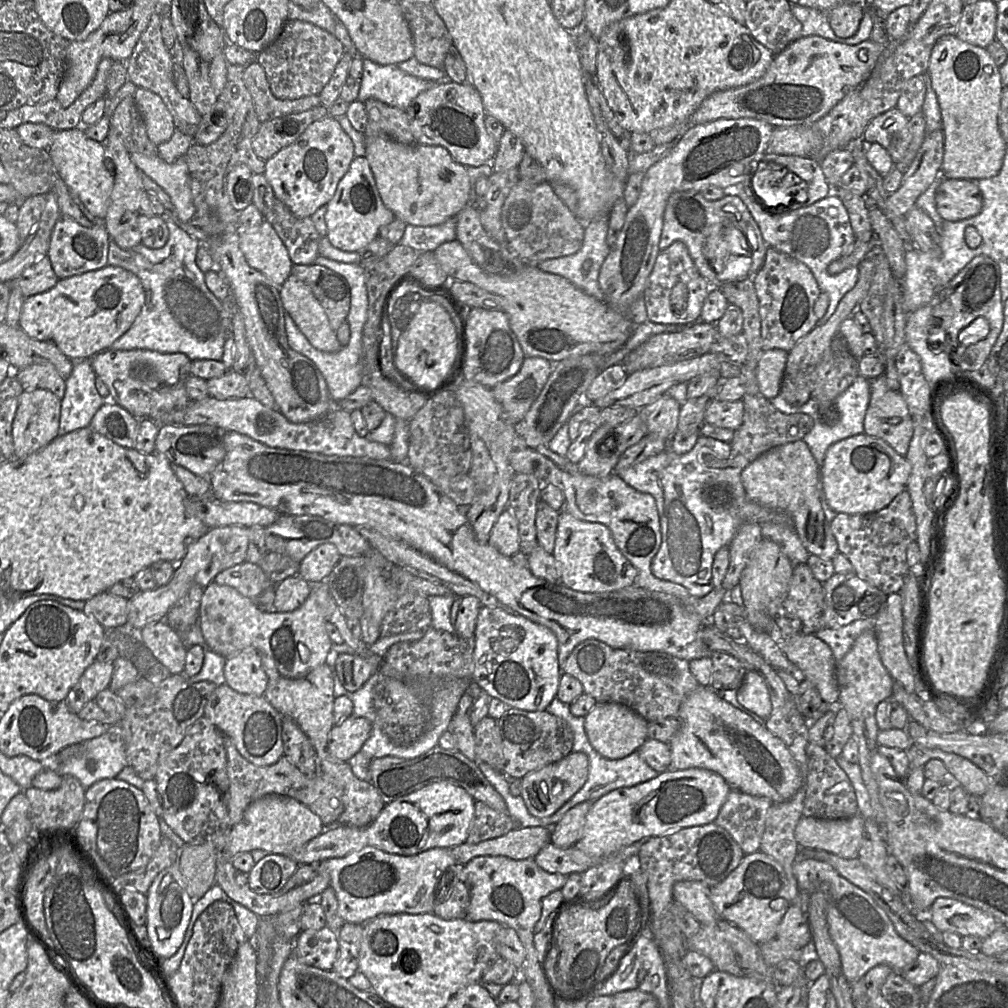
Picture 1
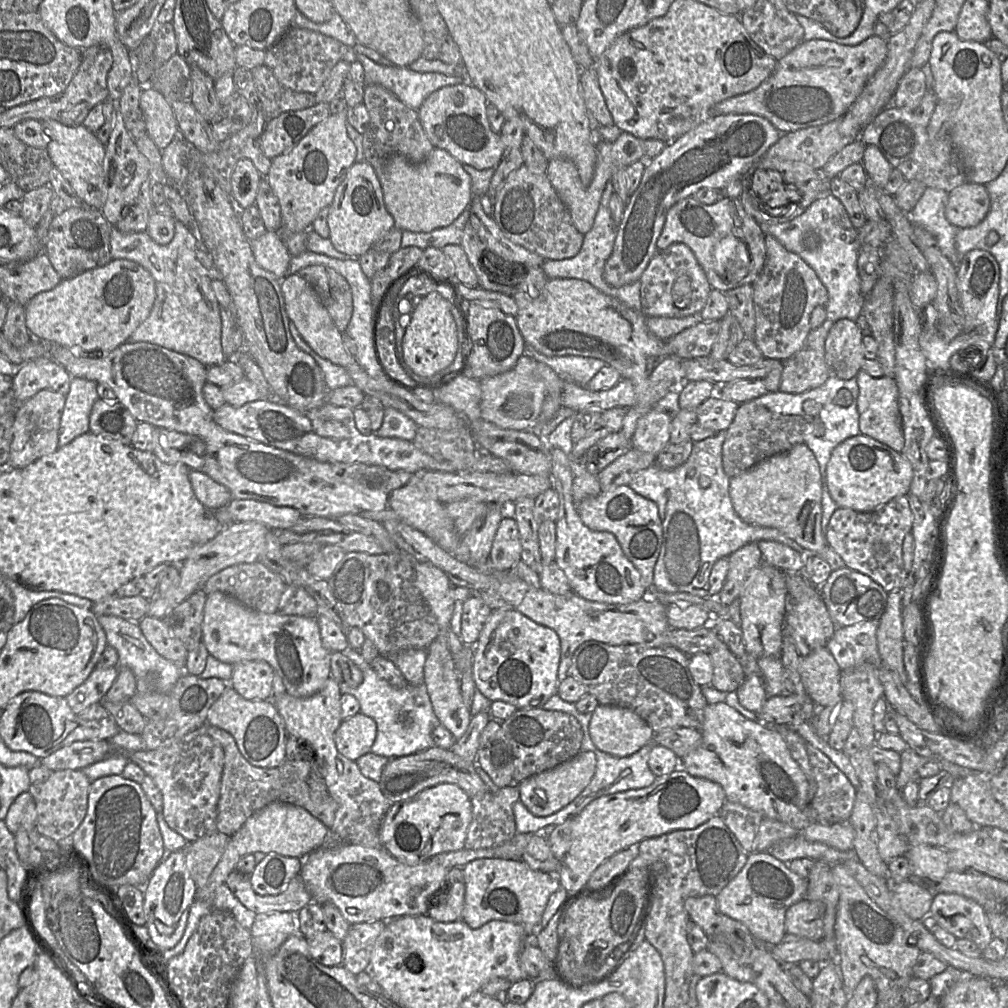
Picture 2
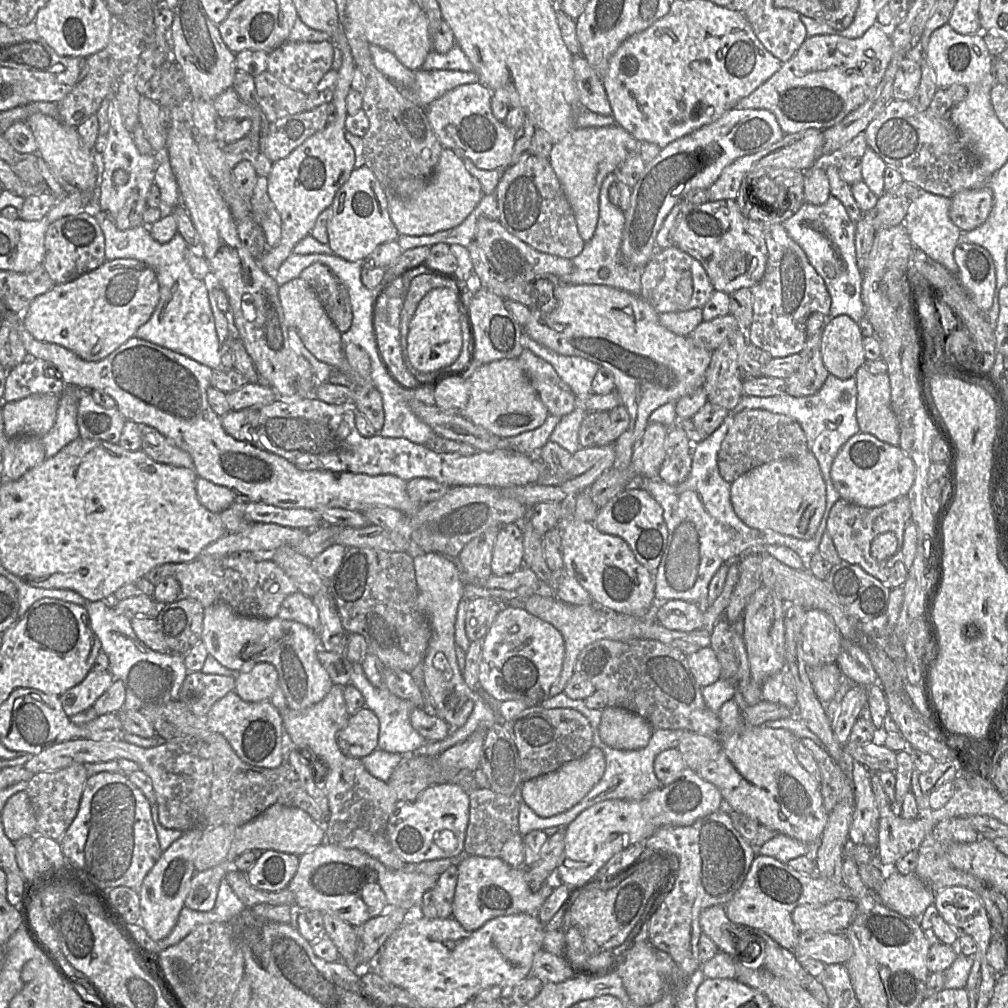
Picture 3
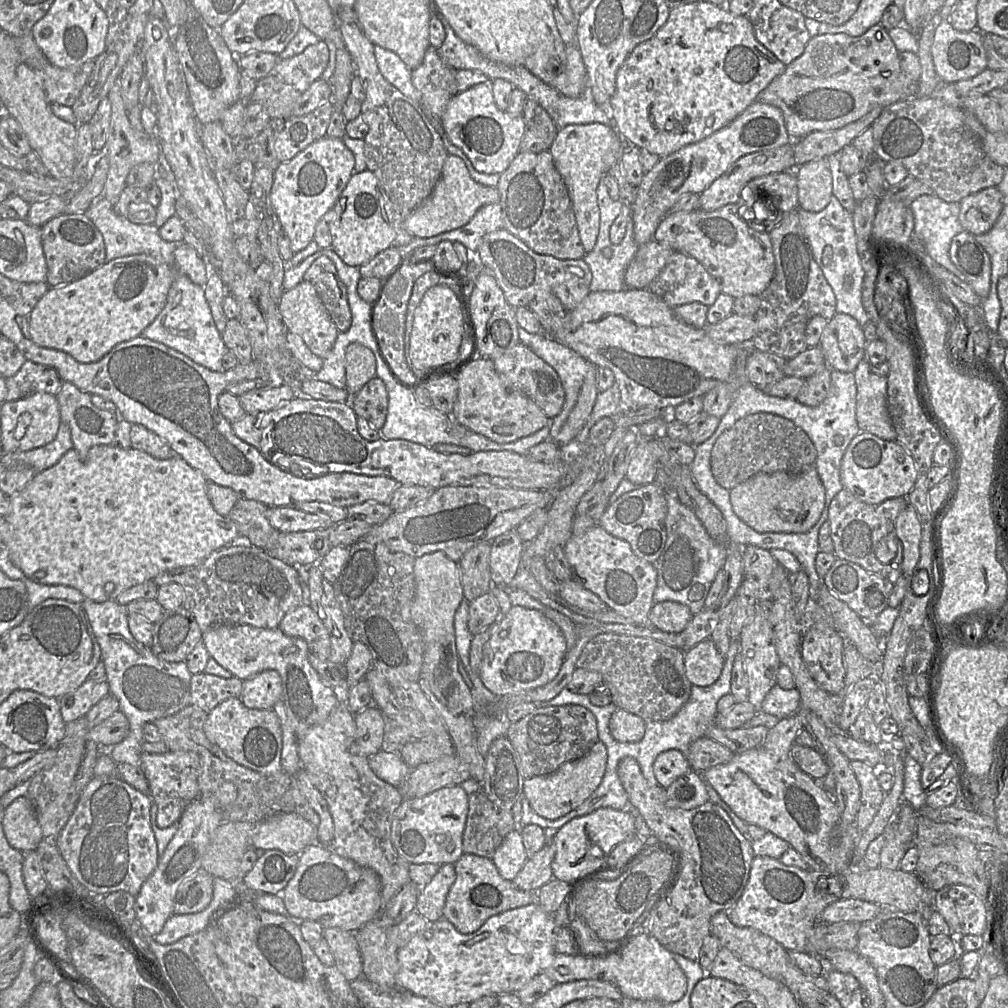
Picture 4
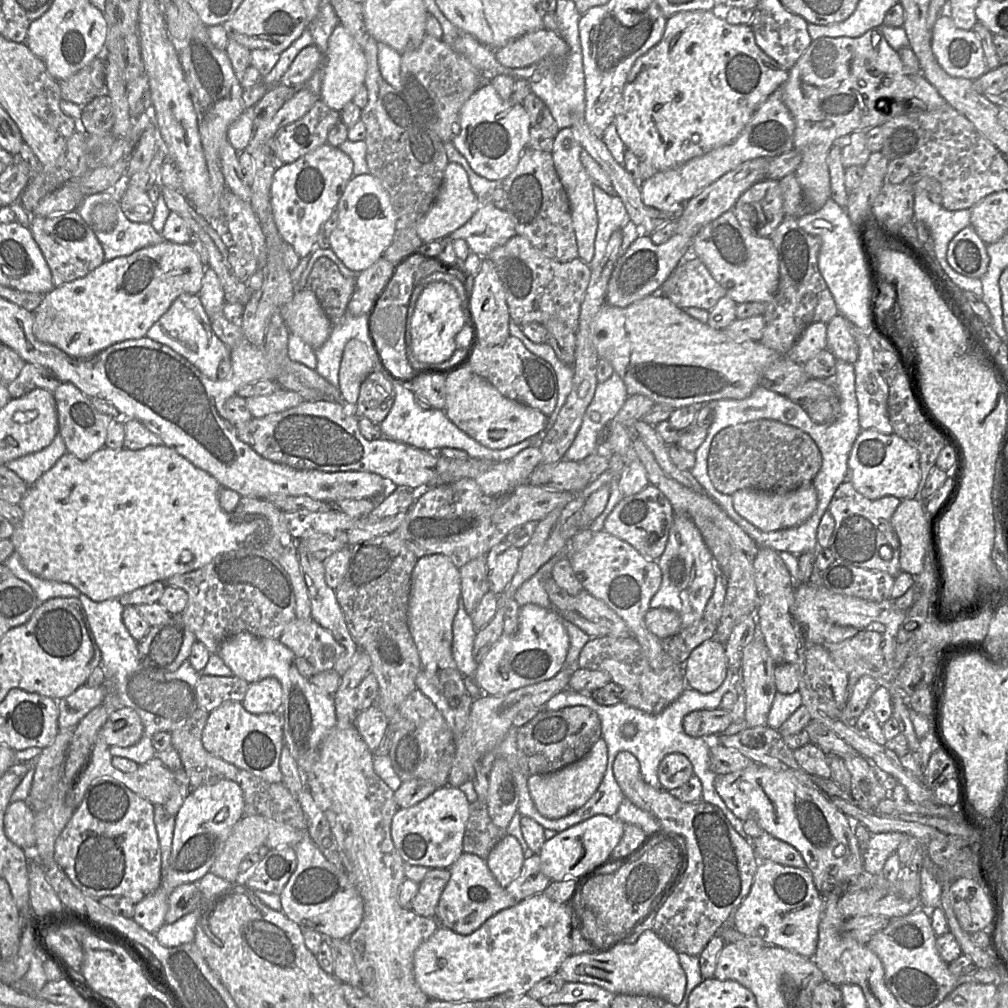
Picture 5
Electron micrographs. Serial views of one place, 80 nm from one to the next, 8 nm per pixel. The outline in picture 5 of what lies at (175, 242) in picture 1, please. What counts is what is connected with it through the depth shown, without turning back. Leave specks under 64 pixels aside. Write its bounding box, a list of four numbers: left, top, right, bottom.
[76,178,230,380]

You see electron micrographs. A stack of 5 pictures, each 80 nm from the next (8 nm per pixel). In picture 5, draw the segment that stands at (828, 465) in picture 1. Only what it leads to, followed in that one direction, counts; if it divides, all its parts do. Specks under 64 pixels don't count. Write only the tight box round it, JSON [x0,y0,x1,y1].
[847,430,920,500]

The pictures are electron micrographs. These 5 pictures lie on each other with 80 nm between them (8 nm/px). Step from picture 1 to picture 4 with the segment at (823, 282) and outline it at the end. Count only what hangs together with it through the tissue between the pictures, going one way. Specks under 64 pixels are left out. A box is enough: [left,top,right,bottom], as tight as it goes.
[797,195,869,327]

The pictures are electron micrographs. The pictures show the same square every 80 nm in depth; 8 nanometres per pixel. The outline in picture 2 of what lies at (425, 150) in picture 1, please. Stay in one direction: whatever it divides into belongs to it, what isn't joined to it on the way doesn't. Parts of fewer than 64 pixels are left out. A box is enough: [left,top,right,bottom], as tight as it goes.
[374,148,473,232]

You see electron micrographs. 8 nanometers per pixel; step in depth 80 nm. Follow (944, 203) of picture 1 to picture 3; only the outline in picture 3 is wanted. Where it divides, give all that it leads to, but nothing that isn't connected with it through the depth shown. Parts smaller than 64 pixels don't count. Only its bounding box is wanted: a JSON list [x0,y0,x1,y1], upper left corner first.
[949,186,993,232]

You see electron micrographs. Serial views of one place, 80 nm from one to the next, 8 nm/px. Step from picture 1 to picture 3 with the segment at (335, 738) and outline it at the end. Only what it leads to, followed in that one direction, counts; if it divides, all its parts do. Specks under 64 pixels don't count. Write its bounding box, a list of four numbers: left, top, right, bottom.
[337,707,380,758]

